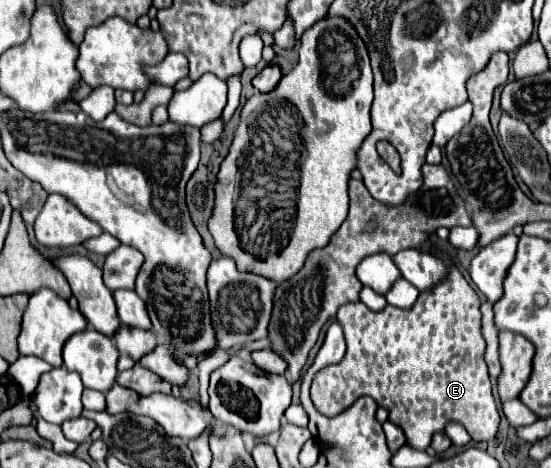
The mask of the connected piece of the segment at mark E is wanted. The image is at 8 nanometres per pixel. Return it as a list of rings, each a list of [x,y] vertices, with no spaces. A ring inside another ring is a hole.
[[[435,249],[433,253],[445,261],[447,277],[435,287],[421,291],[411,309],[387,305],[383,311],[371,311],[363,303],[349,303],[337,311],[337,321],[341,323],[347,341],[347,353],[341,363],[321,369],[311,385],[311,399],[317,411],[327,417],[341,413],[363,395],[373,397],[379,407],[389,411],[389,421],[403,429],[405,443],[419,451],[429,447],[435,433],[445,433],[447,423],[461,423],[473,441],[491,441],[501,419],[483,359],[485,339],[481,335],[481,301],[447,251]]]

